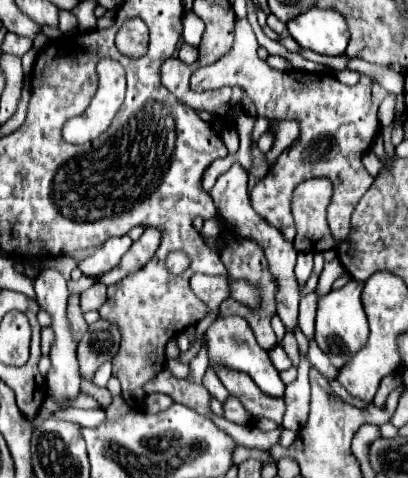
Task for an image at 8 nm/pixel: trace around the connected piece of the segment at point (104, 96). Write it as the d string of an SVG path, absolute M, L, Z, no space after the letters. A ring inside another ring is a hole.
M105 57L98 62L98 76L100 76L100 86L98 86L98 92L96 96L92 98L90 106L86 108L84 114L76 116L76 118L70 118L64 128L62 128L62 136L66 142L72 142L72 144L86 144L90 140L94 140L96 136L100 136L108 124L112 122L114 114L118 112L118 108L122 106L124 102L124 92L126 92L126 74L124 74L124 68L118 60L112 60L111 57Z

